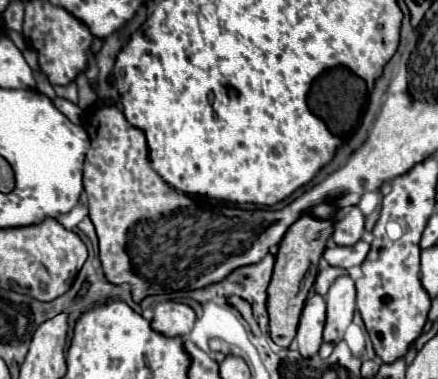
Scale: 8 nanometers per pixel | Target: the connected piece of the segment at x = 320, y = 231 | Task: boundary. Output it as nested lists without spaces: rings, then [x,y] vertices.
[[[302,215],[284,235],[278,255],[276,255],[276,265],[274,265],[274,275],[268,285],[268,315],[270,315],[270,337],[278,347],[290,347],[296,335],[298,319],[304,307],[304,301],[308,299],[312,291],[312,283],[316,279],[316,265],[318,259],[322,257],[326,249],[326,241],[332,235],[332,221],[320,221],[310,215]]]

